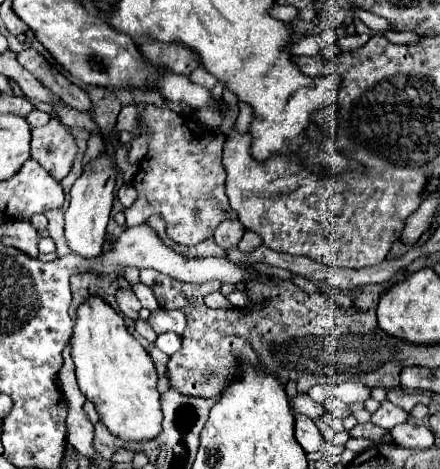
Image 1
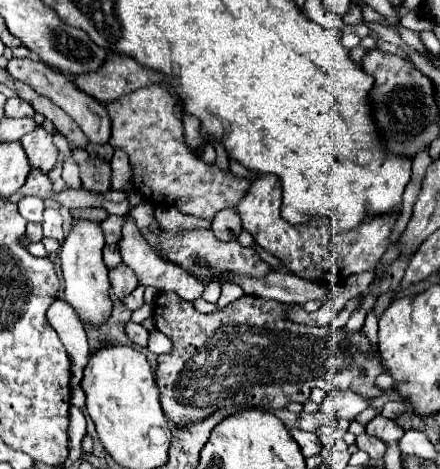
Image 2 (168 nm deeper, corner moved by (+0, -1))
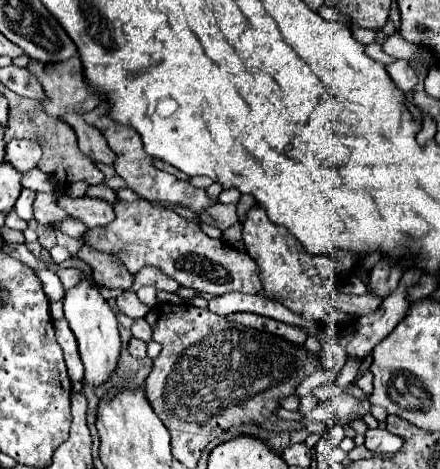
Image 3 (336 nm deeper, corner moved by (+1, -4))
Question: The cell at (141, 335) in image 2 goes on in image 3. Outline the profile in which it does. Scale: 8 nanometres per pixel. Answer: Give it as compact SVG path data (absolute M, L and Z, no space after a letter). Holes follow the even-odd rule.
M131 338L129 340L129 354L135 358L145 358L147 354L147 342L139 340L139 338Z

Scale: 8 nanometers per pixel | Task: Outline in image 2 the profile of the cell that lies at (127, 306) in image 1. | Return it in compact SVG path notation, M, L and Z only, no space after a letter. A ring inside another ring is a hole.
M118 263L116 267L110 269L110 285L112 285L112 291L116 293L116 297L124 299L138 287L138 279L126 263Z

